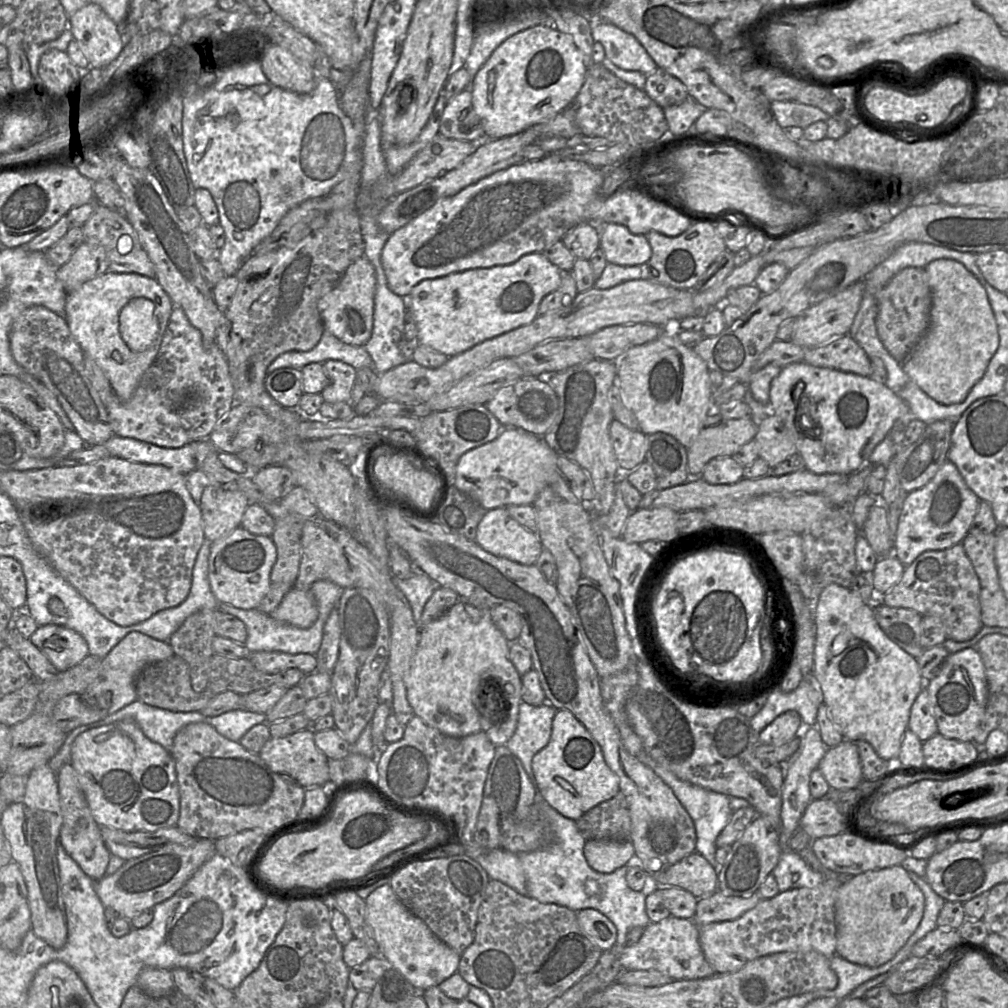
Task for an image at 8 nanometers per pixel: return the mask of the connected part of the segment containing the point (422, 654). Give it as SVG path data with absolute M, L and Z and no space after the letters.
M462 599L439 618L420 627L419 643L406 673L407 700L414 714L427 725L451 737L482 733L495 745L505 745L513 736L522 702L521 676L509 659L510 642L494 624L490 609Z

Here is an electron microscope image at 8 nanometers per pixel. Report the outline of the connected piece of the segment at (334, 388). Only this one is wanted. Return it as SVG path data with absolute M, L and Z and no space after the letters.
M327 360L322 365L329 379L328 386L320 393L323 401L328 403L350 402L357 370L338 360Z

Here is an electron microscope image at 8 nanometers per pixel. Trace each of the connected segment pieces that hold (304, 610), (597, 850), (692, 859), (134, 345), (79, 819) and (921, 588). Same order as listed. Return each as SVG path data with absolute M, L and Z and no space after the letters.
M292 587L271 614L276 620L308 628L317 620L318 609L310 589L299 590Z
M586 840L584 857L594 871L610 874L635 860L634 846L630 840Z
M693 852L658 875L651 875L658 887L678 887L697 899L718 890L718 871L697 852Z
M144 297L131 299L120 311L119 331L130 350L133 352L146 350L158 332L154 303Z
M63 765L58 770L56 778L63 817L59 842L67 854L77 862L83 872L93 881L98 881L106 875L106 869L111 857L111 853L103 841L101 827L91 814L86 797L79 785L76 771L72 765Z
M961 543L945 550L926 551L920 554L909 566L905 567L901 580L885 595L878 596L879 601L886 606L911 609L921 616L939 618L945 626L946 639L956 642L972 639L984 626L981 621L979 578Z

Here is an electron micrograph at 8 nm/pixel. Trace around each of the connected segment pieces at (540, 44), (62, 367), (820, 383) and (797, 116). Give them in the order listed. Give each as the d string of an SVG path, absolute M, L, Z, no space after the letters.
M535 25L507 38L477 71L471 82L472 105L481 119L485 136L500 139L554 118L573 103L585 77L582 55L572 36L560 32L554 26Z
M31 306L14 320L9 340L10 349L16 362L54 394L67 414L74 430L87 445L103 444L114 436L109 424L108 411L93 387L85 369L85 353L71 334L64 317L43 306Z
M804 361L785 366L772 380L767 410L782 421L804 460L805 469L816 475L855 472L869 462L874 448L887 437L896 421L912 415L908 404L885 384L871 377L815 367Z
M771 101L773 114L782 128L805 129L817 121L827 121L829 115L821 109L796 101Z

